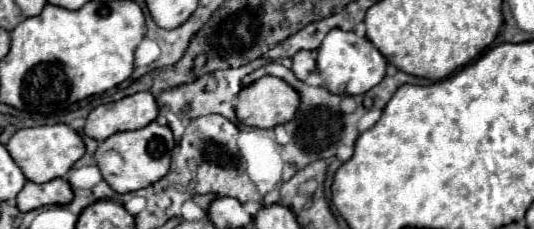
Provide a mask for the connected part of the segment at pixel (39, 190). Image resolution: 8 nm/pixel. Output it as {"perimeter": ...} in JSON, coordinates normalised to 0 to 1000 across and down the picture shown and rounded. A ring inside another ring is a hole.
{"perimeter":[[[101,782],[82,808],[49,790],[30,860],[30,904],[49,930],[82,895],[127,895],[139,869],[135,817],[124,782]]]}

